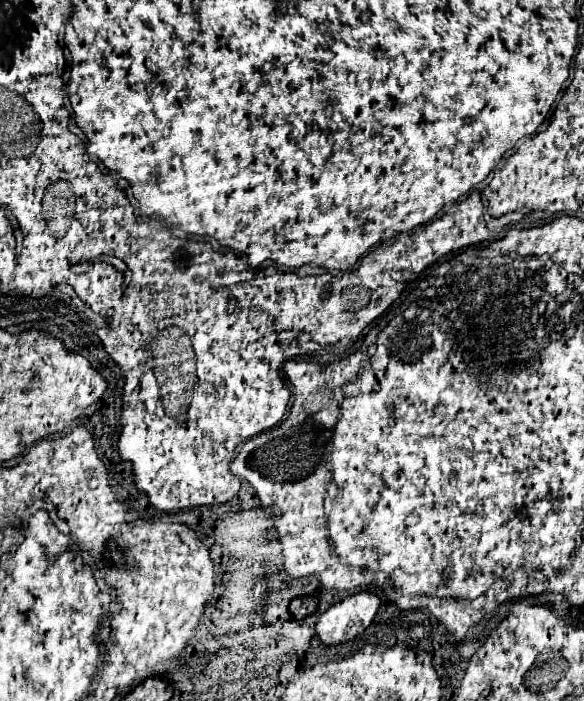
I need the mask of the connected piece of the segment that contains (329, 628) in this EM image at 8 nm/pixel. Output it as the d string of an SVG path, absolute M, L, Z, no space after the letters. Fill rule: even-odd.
M358 592L328 608L318 624L316 632L326 646L348 642L362 634L374 620L380 608L380 596L374 592Z

